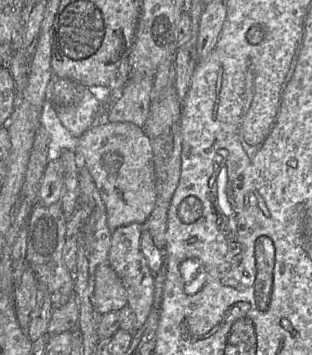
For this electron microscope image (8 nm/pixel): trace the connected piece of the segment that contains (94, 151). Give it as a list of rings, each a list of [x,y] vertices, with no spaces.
[[[97,121],[78,138],[75,152],[99,190],[106,208],[108,227],[114,231],[130,223],[144,224],[155,207],[156,188],[152,145],[143,128],[130,122]]]

